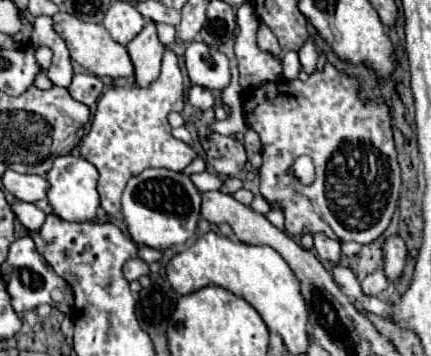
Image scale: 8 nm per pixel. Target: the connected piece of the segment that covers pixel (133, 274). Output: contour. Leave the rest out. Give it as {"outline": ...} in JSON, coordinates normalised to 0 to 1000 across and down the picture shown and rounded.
{"outline":[[[313,725],[313,730],[299,730],[290,747],[285,747],[285,770],[290,781],[304,792],[304,787],[323,787],[327,775],[346,775],[346,747],[327,730],[327,725]]]}

